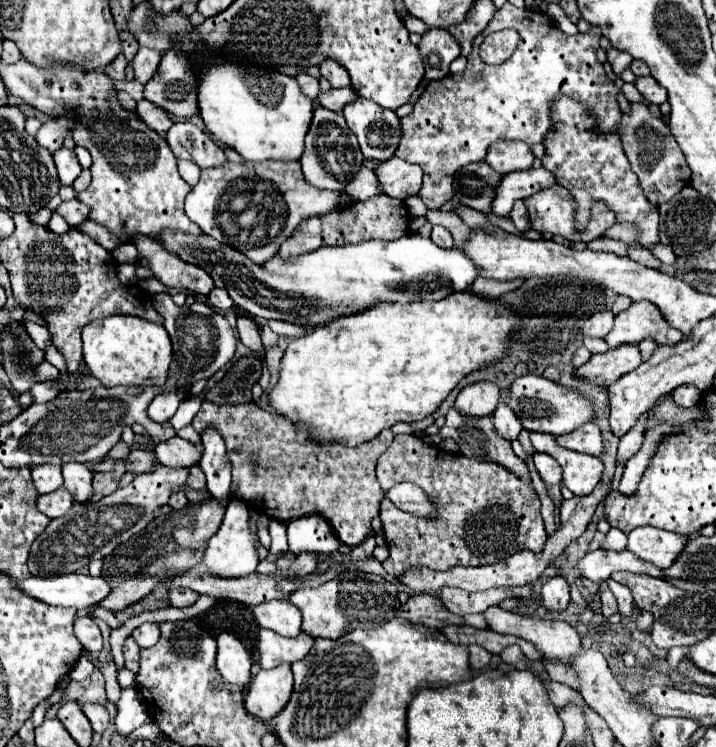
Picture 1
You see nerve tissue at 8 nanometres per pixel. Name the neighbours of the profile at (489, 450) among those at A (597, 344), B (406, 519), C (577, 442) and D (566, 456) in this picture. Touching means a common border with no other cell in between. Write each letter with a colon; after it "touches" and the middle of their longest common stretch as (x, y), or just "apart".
A: apart
B: touches (498, 463)
C: apart
D: apart

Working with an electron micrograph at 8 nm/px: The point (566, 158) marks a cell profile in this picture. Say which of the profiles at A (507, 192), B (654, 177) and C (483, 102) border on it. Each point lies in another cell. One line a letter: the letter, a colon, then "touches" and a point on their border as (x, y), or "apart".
A: touches (551, 171)
B: touches (634, 172)
C: touches (584, 107)

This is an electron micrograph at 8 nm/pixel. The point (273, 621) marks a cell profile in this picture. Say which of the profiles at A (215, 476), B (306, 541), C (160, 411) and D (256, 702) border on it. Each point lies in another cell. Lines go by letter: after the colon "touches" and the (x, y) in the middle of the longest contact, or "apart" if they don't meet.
A: apart
B: apart
C: apart
D: apart

